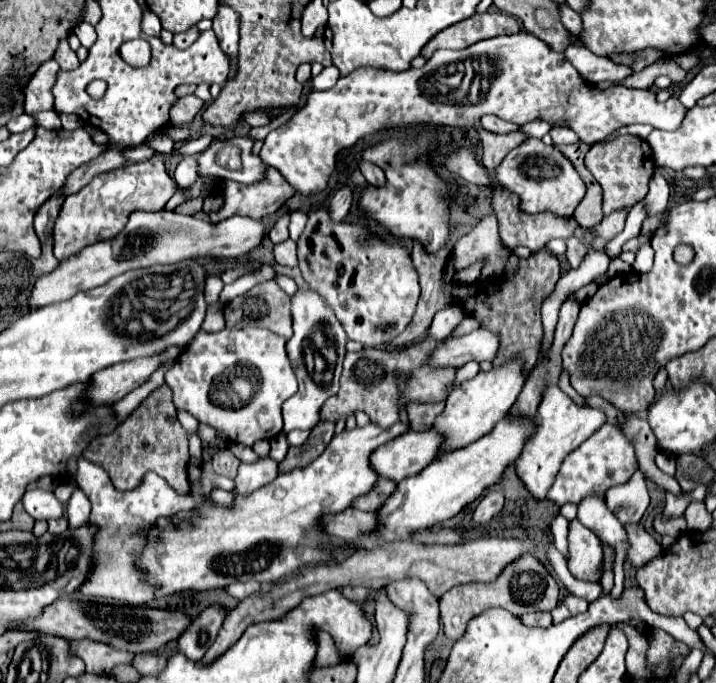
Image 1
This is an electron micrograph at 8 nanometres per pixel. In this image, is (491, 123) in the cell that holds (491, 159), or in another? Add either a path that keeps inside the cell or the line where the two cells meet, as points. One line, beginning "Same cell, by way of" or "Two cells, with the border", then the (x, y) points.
Two cells, with the border (479, 122), (486, 131), (490, 131), (490, 133), (493, 134), (508, 134), (511, 132), (517, 132), (517, 130), (521, 130)

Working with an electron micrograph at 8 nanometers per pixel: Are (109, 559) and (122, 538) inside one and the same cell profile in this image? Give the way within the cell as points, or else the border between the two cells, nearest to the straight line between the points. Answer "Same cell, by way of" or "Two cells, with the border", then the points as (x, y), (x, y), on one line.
Same cell, by way of (115, 548)

